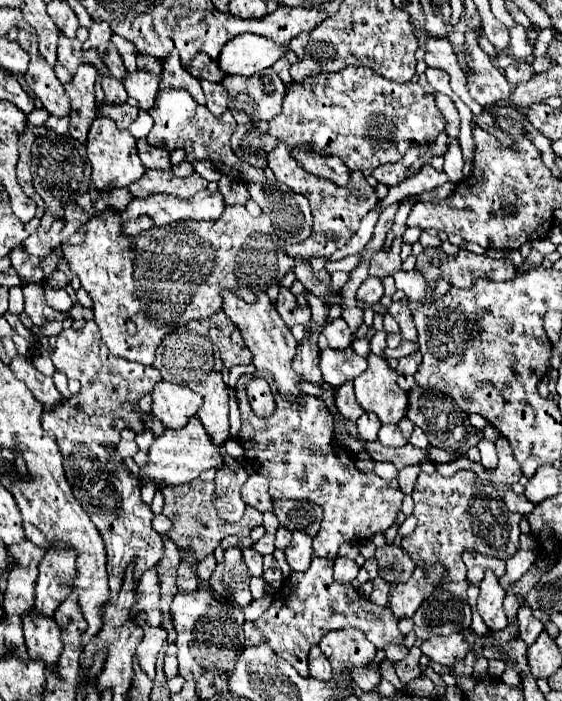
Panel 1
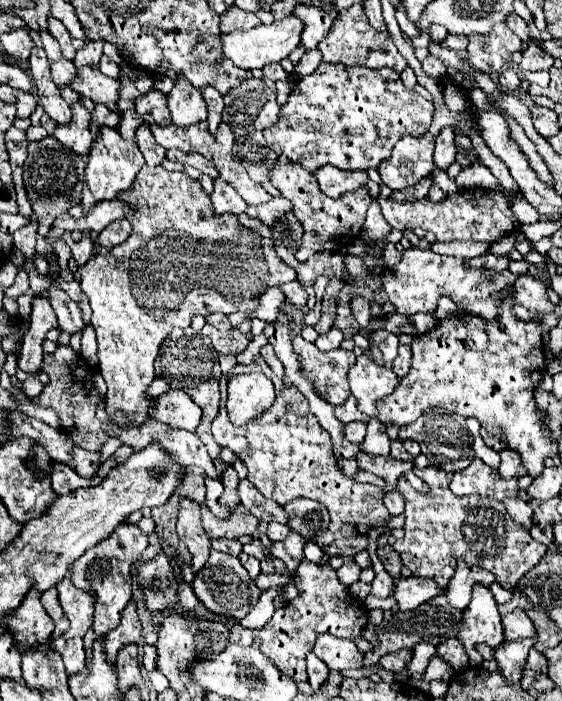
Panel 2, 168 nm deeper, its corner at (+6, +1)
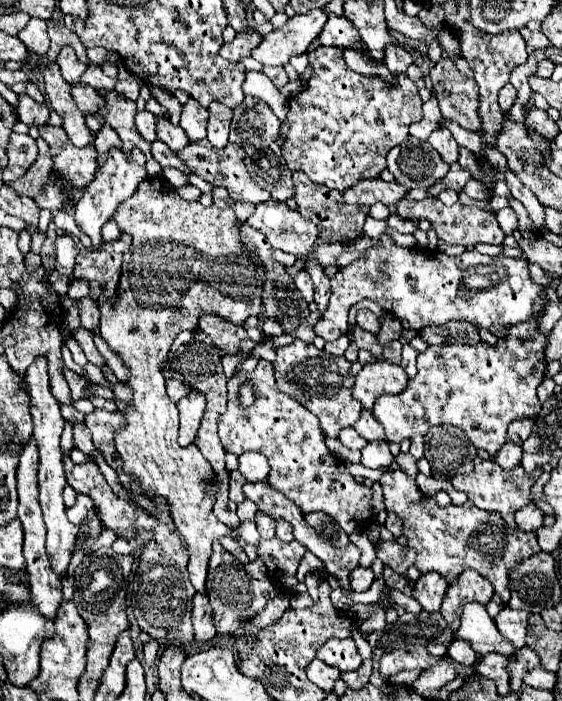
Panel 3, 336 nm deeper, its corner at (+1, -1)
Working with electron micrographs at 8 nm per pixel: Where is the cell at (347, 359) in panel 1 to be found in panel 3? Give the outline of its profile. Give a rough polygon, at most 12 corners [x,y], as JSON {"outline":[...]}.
{"outline":[[295,340],[277,350],[277,388],[337,438],[361,414],[341,356]]}

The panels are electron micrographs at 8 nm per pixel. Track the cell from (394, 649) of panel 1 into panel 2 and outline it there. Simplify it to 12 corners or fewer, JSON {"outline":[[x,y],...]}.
{"outline":[[410,650],[390,652],[380,658],[386,670],[402,670]]}

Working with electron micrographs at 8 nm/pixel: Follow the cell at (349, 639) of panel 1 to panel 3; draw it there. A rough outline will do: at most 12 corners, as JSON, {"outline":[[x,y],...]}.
{"outline":[[353,638],[329,640],[317,658],[341,672],[357,670],[361,656]]}

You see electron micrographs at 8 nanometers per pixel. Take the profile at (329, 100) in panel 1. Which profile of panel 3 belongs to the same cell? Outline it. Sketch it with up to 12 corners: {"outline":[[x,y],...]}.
{"outline":[[309,52],[283,158],[345,192],[423,118],[419,88]]}

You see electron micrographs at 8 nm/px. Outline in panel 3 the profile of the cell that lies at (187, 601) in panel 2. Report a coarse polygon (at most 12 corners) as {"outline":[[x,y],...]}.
{"outline":[[195,594],[191,620],[195,642],[217,636],[205,594]]}

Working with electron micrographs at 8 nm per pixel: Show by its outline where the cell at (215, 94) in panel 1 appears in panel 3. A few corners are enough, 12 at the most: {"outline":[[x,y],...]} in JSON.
{"outline":[[209,106],[207,140],[227,146],[231,108]]}

